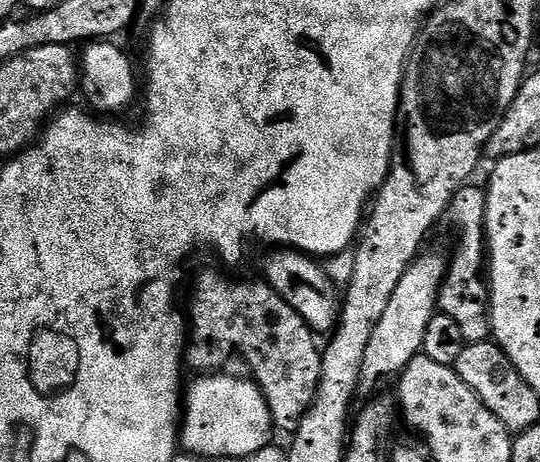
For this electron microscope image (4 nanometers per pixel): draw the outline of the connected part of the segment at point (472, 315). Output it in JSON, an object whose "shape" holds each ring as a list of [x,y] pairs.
{"shape":[[[475,183],[457,191],[451,201],[449,217],[459,228],[459,250],[450,258],[443,284],[439,286],[438,312],[449,315],[461,327],[468,345],[481,343],[492,336],[489,312],[489,286],[485,276],[485,226],[487,224],[487,195]]]}

